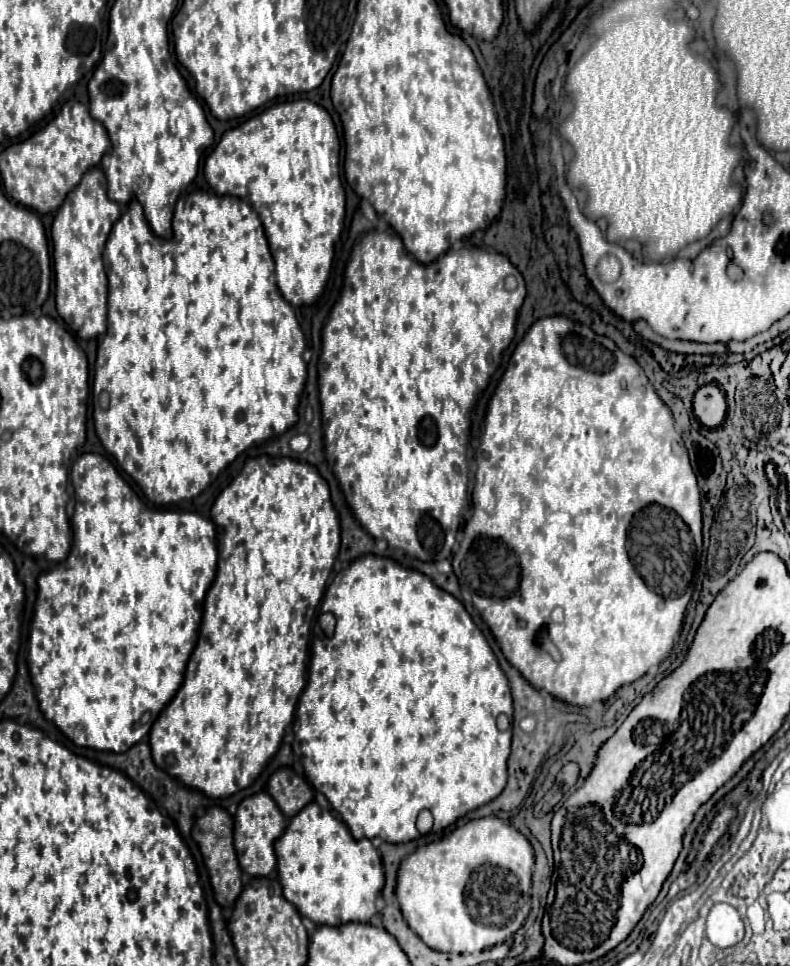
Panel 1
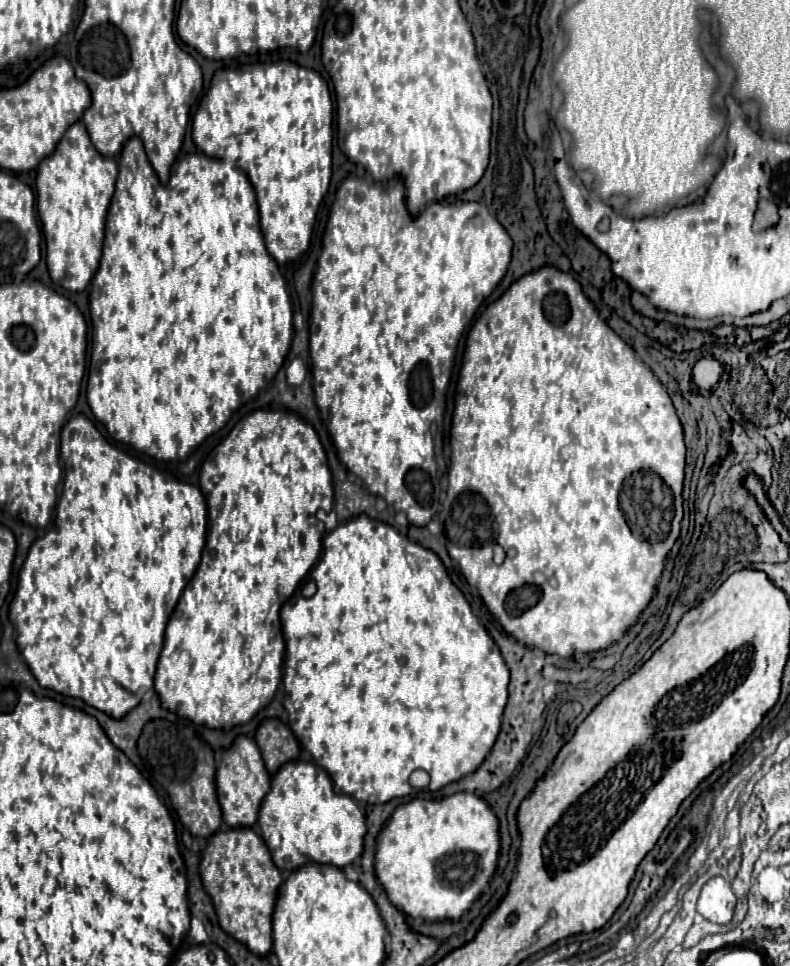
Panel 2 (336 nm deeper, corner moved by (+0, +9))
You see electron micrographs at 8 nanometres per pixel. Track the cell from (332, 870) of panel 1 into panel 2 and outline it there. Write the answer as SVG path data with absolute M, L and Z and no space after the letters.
M303 760L287 762L273 776L271 792L261 802L257 824L275 866L285 872L295 872L309 862L345 868L361 856L367 834L365 816L357 802L345 794L335 794L329 774Z

